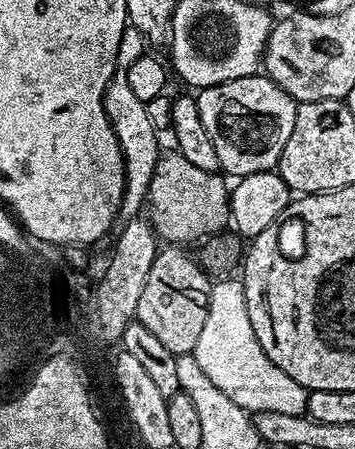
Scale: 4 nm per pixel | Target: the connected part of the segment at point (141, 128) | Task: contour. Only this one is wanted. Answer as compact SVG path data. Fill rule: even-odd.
M127 26L123 30L123 42L119 42L119 54L117 55L117 73L111 78L111 82L105 91L105 109L107 118L115 130L115 138L121 147L123 162L125 163L125 193L121 199L121 209L117 212L116 227L122 229L132 219L140 217L146 207L149 198L151 178L155 174L155 166L162 158L163 147L157 137L157 128L153 125L153 116L148 112L146 101L140 100L131 90L127 82L125 72L138 58L146 55L147 41L145 35L138 28Z

